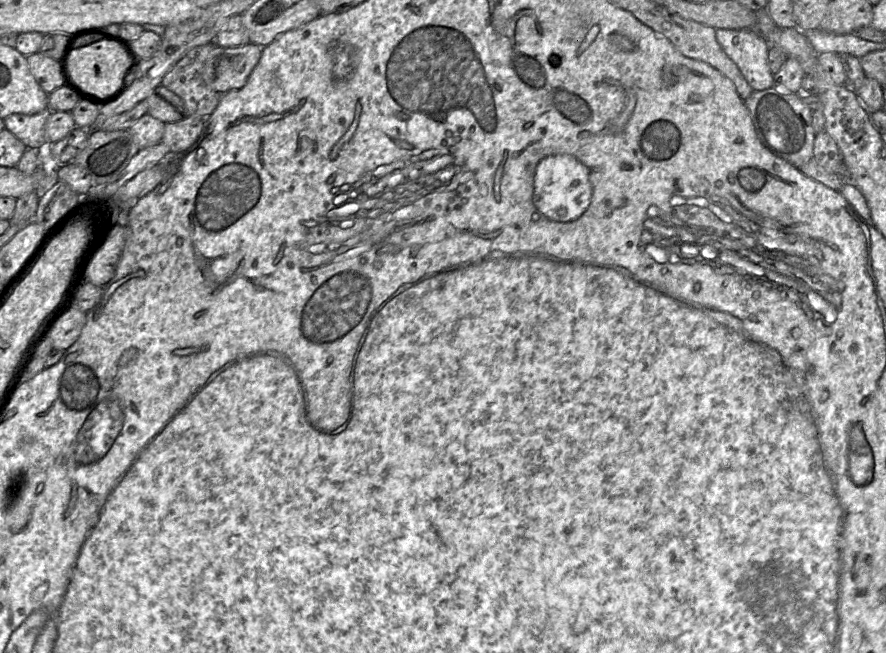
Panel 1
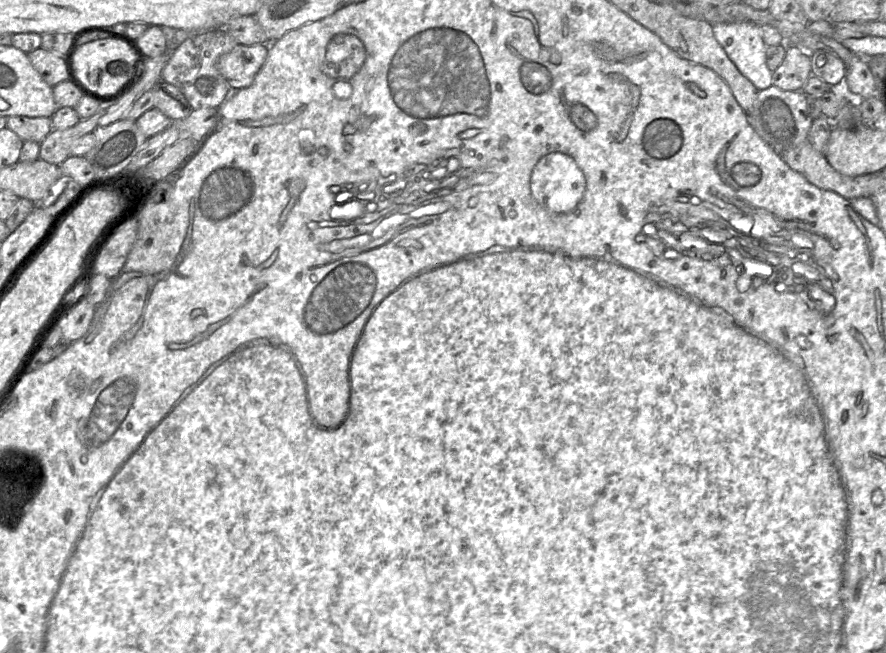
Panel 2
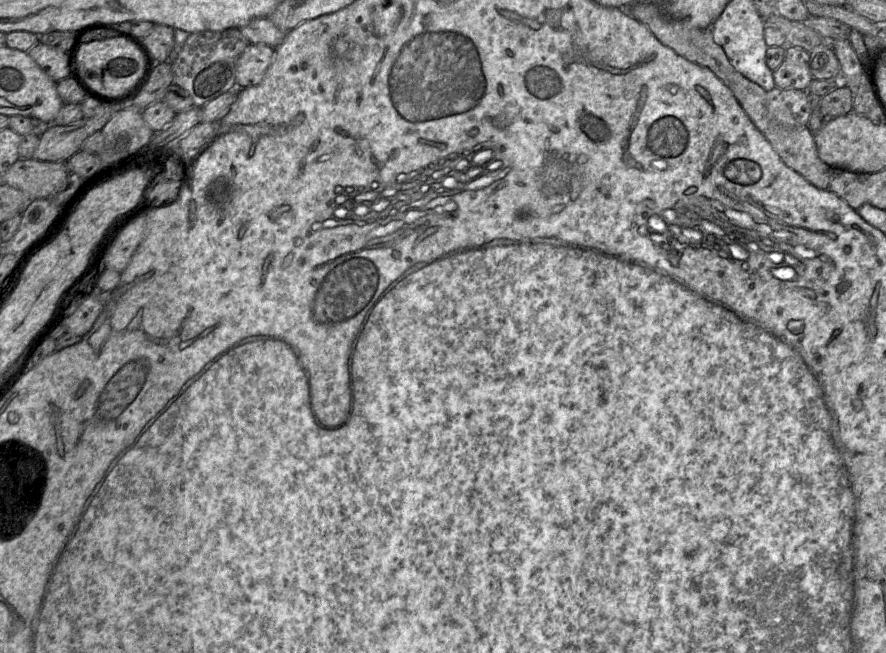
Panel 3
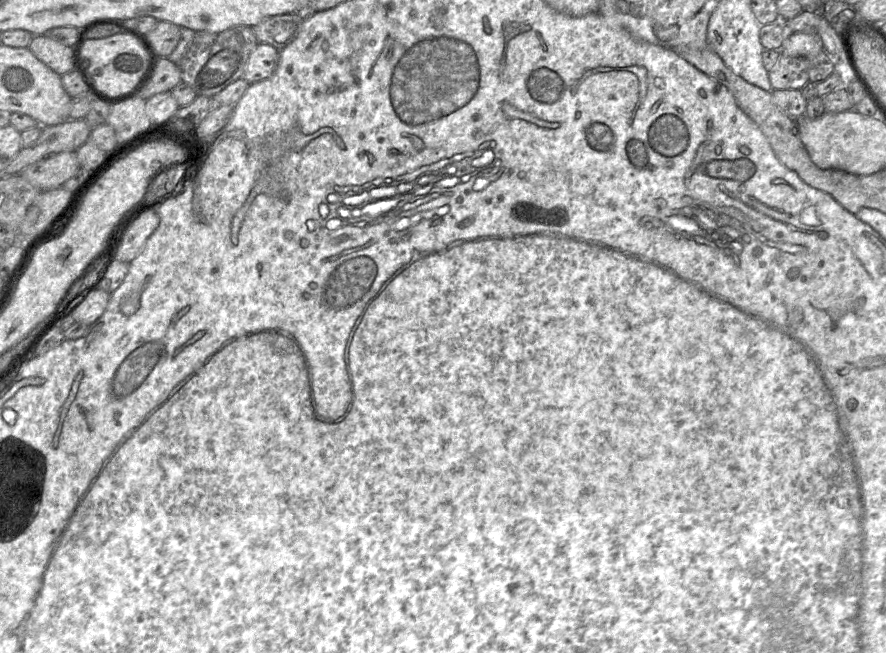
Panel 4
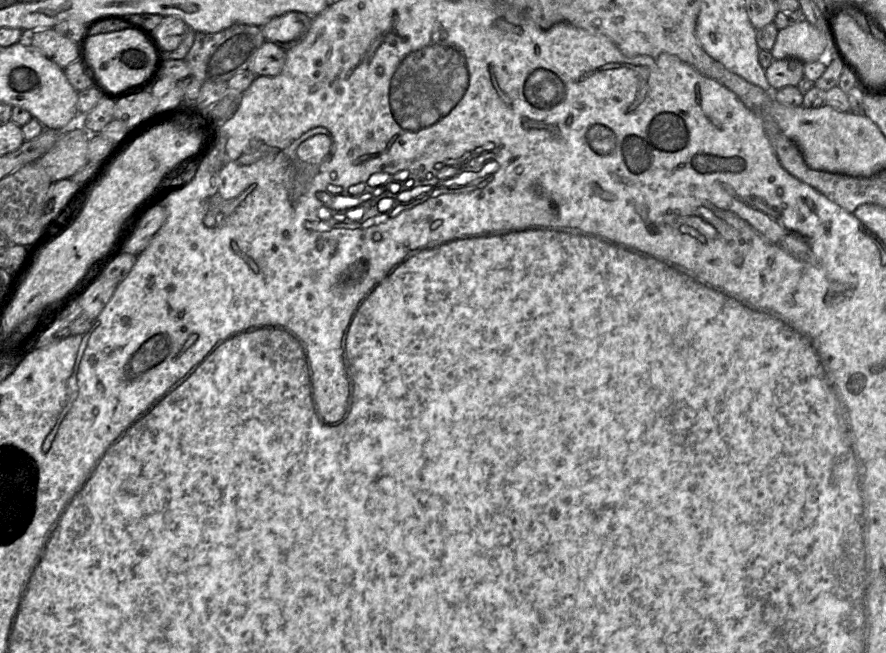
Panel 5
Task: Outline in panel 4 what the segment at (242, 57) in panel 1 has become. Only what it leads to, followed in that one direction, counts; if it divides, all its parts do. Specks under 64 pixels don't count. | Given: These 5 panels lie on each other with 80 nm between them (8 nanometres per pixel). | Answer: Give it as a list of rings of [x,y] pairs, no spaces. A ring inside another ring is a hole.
[[[258,43],[245,65],[243,78],[254,83],[270,77],[277,65],[279,50],[269,44]]]

